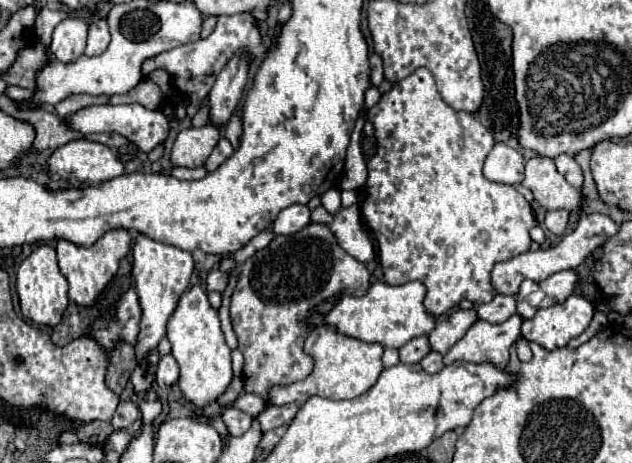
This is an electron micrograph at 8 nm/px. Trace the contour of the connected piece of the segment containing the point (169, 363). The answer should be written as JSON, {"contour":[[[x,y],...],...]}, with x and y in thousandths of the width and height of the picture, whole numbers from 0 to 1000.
{"contour":[[[263,767],[247,788],[247,832],[272,836],[282,823],[282,784],[272,767]]]}

